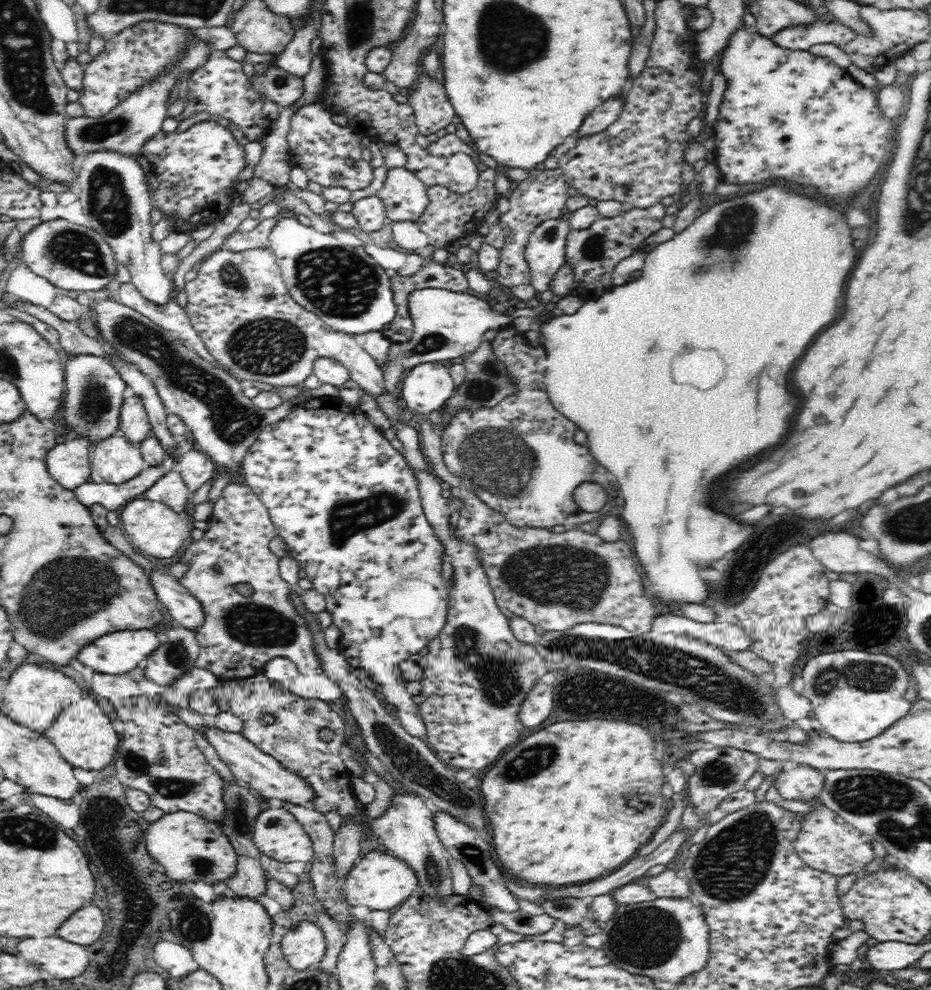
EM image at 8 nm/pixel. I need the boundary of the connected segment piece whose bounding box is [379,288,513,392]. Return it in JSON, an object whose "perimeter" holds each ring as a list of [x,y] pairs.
{"perimeter":[[[418,288],[408,294],[407,307],[413,325],[410,340],[404,342],[390,341],[387,359],[379,364],[380,370],[383,372],[386,389],[389,392],[394,392],[400,386],[404,374],[411,368],[414,368],[414,366],[418,366],[423,362],[440,363],[443,360],[462,358],[478,348],[478,345],[482,342],[482,336],[484,336],[487,330],[494,329],[499,331],[502,326],[513,324],[513,318],[508,314],[500,317],[499,312],[494,311],[484,300],[460,291],[443,290],[440,288]]]}

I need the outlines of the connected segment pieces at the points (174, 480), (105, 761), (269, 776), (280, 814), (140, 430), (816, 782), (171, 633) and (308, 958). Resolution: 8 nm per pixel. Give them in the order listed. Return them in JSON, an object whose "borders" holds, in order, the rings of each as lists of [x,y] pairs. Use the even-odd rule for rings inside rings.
{"borders":[[[[172,470],[162,476],[152,488],[144,492],[144,498],[166,503],[176,512],[189,511],[188,505],[192,493],[187,489],[181,474]]],[[[82,697],[79,701],[66,705],[59,713],[49,729],[45,730],[45,738],[54,744],[62,758],[73,767],[86,770],[106,768],[118,751],[119,725],[112,721],[102,708],[91,697]]],[[[209,725],[201,732],[210,746],[214,747],[220,759],[230,767],[230,771],[232,771],[236,780],[247,783],[250,788],[260,792],[266,799],[294,802],[301,806],[310,807],[313,792],[311,792],[309,786],[302,779],[298,779],[290,771],[284,769],[272,756],[260,751],[241,733],[222,730]]],[[[277,805],[256,818],[251,837],[260,856],[284,863],[313,859],[313,842],[304,826]]],[[[138,395],[125,398],[120,410],[119,434],[138,444],[147,437],[146,434],[150,434],[150,428],[150,419],[142,399]]],[[[800,764],[776,775],[775,787],[783,798],[810,802],[818,799],[817,792],[824,786],[821,770]]],[[[182,625],[166,628],[158,646],[145,658],[145,676],[165,687],[178,675],[192,670],[201,649],[195,635]]],[[[301,920],[299,925],[290,927],[282,935],[280,945],[287,966],[302,971],[317,965],[326,952],[322,927],[317,922],[308,920]]]]}

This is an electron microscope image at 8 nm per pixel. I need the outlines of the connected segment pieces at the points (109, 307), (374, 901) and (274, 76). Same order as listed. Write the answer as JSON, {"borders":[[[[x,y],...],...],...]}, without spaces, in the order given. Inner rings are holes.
{"borders":[[[[101,294],[92,297],[90,307],[97,315],[98,327],[104,339],[148,375],[156,386],[166,412],[178,415],[190,426],[194,440],[218,469],[227,470],[234,480],[242,482],[242,462],[248,448],[265,426],[286,418],[292,409],[291,405],[284,401],[273,409],[258,408],[243,395],[243,382],[202,357],[177,333],[164,330],[136,310],[106,299]]],[[[374,850],[354,865],[342,886],[344,900],[350,906],[368,906],[370,909],[388,911],[400,906],[408,897],[419,892],[420,882],[415,870],[404,859],[383,850]]],[[[278,66],[270,67],[265,77],[253,76],[252,85],[254,89],[264,97],[277,102],[281,108],[294,105],[304,96],[304,79],[288,71],[282,70]],[[265,94],[265,96],[263,96]]]]}

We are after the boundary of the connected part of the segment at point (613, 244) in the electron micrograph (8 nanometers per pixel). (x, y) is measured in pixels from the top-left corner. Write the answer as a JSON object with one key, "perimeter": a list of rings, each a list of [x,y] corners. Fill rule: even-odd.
{"perimeter":[[[661,202],[643,209],[632,207],[612,218],[600,217],[586,230],[570,230],[566,241],[565,264],[572,269],[572,294],[588,302],[596,301],[612,290],[612,275],[617,265],[622,259],[635,254],[644,238],[663,228],[662,218],[666,216],[666,207]]]}

